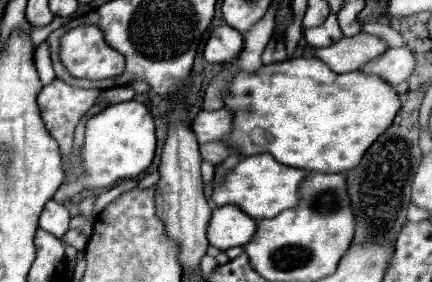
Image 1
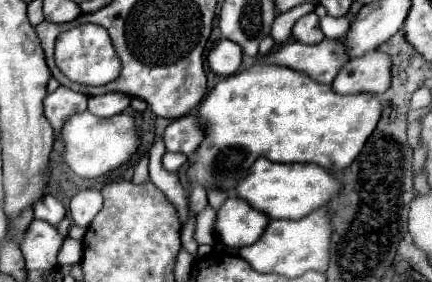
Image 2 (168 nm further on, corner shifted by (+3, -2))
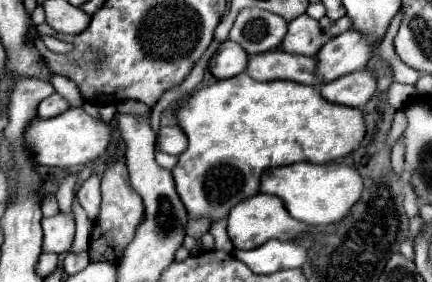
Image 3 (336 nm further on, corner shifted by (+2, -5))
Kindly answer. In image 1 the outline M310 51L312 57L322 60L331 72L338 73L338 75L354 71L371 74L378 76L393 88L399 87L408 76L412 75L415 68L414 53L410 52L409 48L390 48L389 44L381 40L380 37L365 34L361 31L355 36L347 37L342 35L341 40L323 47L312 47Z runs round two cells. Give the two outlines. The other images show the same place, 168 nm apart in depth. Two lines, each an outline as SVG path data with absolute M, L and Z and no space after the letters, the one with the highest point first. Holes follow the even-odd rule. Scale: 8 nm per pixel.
M361 32L355 36L344 36L330 45L312 47L312 57L322 60L331 72L342 75L359 71L369 60L375 60L389 48L389 44L376 35Z
M387 48L375 60L369 60L359 68L363 74L378 76L393 88L399 87L403 81L412 75L415 68L414 53L409 48Z

